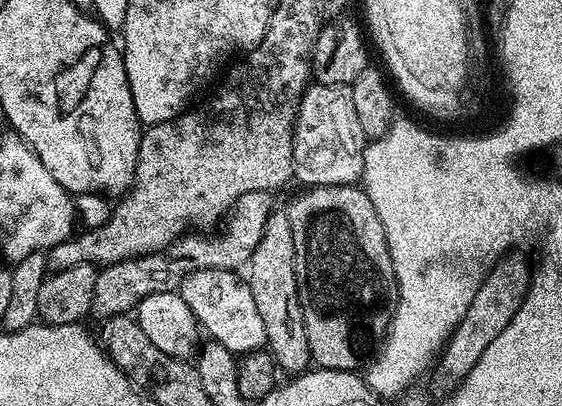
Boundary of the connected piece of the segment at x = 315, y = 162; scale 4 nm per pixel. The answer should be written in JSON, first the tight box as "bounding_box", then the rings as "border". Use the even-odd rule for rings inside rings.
{"bounding_box":[292,82,366,187],"border":[[[313,82],[304,90],[300,107],[296,110],[296,125],[292,128],[292,174],[295,182],[308,187],[355,184],[364,173],[364,148],[366,136],[358,125],[358,112],[354,109],[351,86],[322,85]]]}

